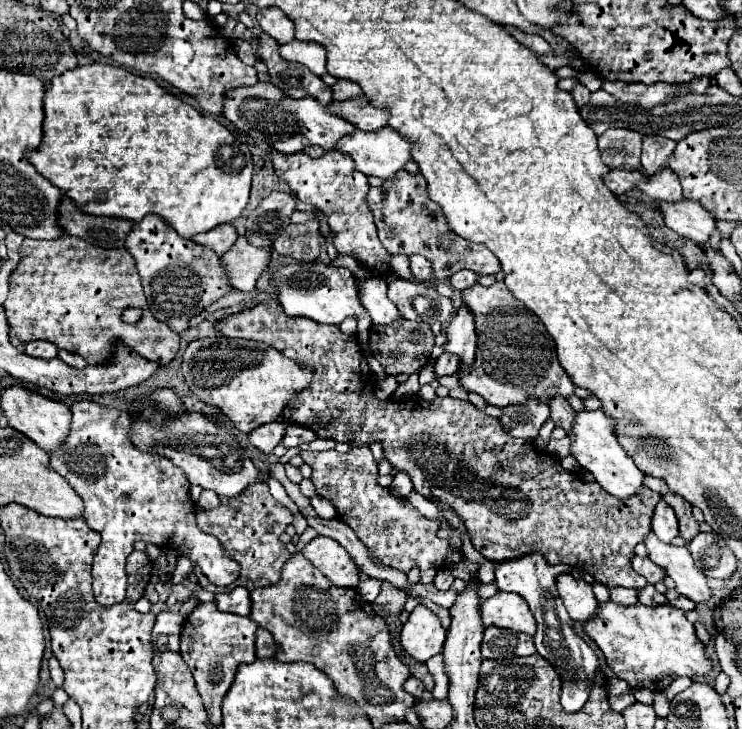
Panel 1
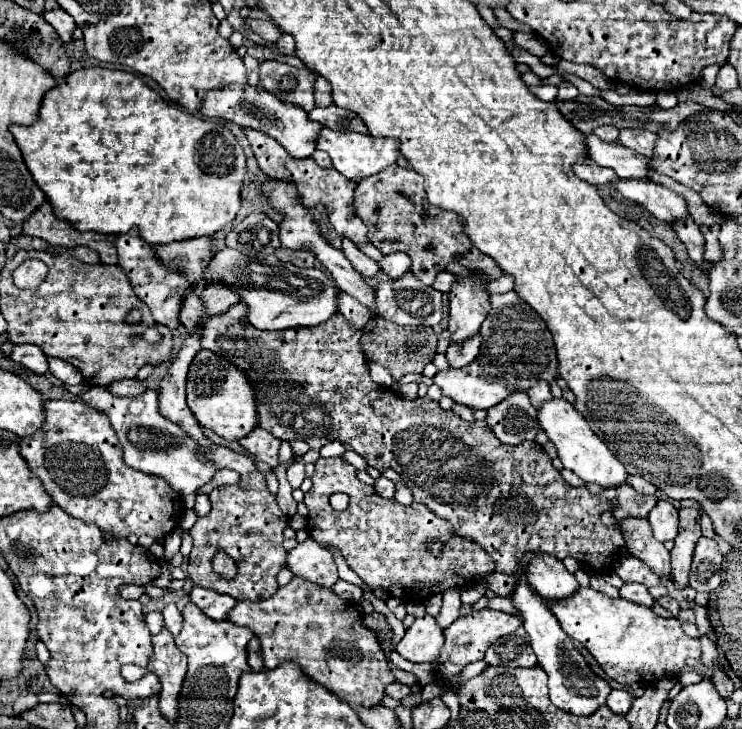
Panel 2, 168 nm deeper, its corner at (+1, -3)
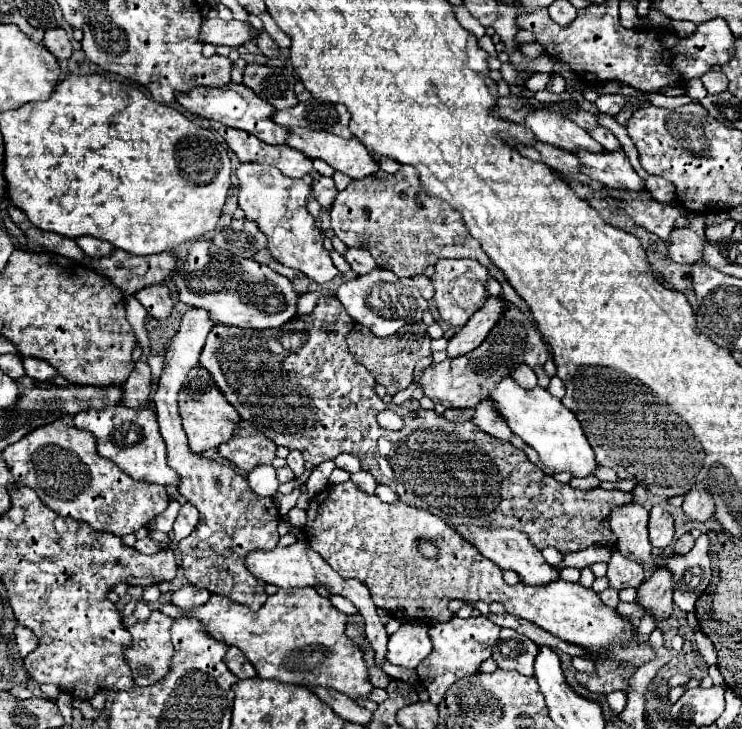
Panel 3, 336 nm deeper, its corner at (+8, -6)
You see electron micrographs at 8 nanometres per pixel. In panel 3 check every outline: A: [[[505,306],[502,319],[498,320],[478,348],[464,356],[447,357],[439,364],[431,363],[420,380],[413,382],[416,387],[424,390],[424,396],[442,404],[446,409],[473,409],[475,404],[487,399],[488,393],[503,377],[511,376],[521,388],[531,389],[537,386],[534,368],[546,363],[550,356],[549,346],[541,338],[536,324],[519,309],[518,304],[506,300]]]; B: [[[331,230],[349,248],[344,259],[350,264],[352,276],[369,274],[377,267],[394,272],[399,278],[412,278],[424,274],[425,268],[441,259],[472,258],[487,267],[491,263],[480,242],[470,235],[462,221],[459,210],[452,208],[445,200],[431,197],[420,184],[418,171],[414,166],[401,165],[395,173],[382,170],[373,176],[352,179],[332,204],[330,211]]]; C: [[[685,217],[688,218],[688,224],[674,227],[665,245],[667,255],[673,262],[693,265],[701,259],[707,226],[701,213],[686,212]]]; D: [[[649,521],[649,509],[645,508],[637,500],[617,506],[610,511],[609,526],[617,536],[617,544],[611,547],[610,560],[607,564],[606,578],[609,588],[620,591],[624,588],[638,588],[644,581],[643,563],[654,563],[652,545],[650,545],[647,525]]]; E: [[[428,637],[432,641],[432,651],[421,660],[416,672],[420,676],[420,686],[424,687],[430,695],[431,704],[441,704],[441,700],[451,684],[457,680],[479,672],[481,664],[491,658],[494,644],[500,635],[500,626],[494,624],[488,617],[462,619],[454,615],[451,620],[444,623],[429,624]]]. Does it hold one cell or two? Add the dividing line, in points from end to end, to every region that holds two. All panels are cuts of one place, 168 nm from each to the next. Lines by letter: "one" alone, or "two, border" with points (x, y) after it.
A: two, border (533, 369), (526, 363), (520, 363), (509, 371), (511, 375)
B: two, border (349, 247), (363, 248), (377, 266)
C: one
D: two, border (614, 547), (629, 559), (642, 563)
E: one

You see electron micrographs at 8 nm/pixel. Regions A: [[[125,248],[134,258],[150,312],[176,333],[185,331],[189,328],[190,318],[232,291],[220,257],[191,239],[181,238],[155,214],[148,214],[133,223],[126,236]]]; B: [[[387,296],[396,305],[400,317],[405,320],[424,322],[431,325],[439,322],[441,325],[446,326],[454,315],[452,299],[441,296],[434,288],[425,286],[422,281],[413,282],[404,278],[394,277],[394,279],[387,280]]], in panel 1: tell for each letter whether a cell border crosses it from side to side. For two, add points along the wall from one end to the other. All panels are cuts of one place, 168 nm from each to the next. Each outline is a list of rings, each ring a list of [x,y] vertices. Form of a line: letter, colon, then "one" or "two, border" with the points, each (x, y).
A: one
B: one

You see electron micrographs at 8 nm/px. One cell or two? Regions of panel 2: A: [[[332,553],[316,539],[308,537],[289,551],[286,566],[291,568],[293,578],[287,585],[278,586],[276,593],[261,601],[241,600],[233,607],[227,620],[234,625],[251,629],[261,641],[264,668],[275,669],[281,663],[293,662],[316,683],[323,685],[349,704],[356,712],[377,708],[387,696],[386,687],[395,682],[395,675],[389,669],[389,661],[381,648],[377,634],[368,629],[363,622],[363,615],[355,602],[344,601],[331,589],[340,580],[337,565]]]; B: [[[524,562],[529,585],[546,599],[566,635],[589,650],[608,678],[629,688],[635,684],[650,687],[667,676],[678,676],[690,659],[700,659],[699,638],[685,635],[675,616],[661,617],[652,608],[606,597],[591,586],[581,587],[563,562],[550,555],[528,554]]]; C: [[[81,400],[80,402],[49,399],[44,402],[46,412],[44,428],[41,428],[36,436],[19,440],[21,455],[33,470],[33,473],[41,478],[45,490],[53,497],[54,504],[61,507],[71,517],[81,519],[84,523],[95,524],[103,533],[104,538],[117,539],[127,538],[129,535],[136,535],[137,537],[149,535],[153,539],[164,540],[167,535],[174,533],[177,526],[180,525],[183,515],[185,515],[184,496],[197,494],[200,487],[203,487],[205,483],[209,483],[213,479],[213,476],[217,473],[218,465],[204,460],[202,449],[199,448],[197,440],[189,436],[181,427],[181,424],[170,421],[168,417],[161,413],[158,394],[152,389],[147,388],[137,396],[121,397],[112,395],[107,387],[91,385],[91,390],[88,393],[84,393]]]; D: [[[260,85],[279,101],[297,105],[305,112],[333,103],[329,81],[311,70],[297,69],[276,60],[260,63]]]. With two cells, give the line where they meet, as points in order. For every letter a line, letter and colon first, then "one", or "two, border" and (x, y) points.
A: two, border (293, 575), (303, 576), (308, 580), (329, 588)
B: two, border (580, 586), (567, 599), (549, 599), (547, 601)
C: two, border (81, 402), (106, 414), (122, 449), (122, 459), (127, 464), (163, 477), (183, 496)
D: two, border (318, 76), (313, 86), (314, 103), (316, 105)

